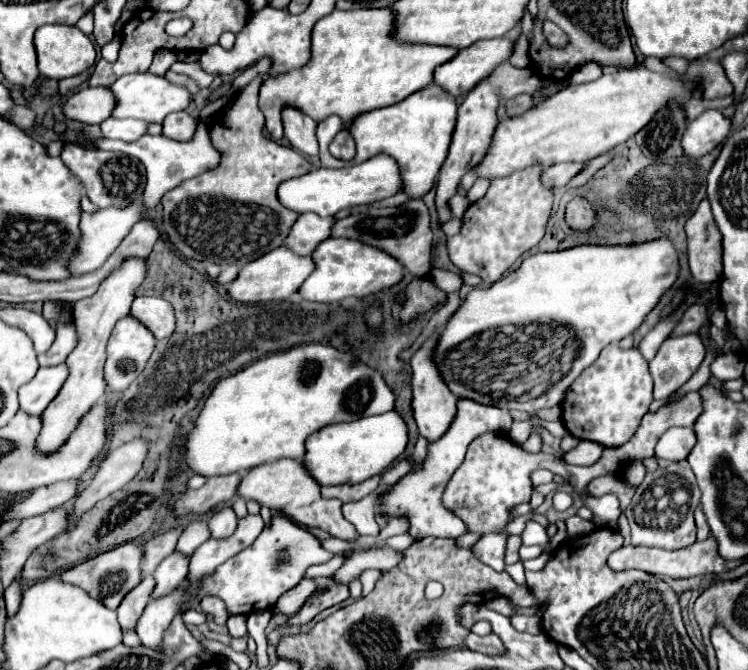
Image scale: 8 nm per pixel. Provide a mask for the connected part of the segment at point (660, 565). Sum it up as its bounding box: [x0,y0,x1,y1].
[608,537,730,577]

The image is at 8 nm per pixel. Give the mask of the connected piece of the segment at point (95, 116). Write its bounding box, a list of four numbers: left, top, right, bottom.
[64,87,116,125]

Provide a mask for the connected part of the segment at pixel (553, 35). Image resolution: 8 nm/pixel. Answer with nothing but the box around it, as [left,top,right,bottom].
[544,23,566,47]

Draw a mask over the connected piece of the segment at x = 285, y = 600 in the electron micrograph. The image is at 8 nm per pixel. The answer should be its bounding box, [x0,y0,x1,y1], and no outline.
[274,579,318,615]

